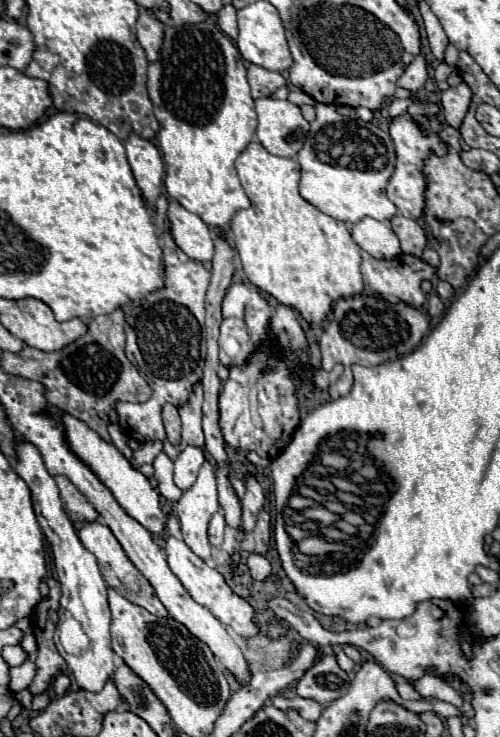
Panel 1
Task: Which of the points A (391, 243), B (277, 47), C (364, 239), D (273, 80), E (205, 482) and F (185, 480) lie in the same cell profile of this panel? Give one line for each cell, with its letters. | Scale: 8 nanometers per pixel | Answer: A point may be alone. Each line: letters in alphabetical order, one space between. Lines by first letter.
A C
B
D
E
F

